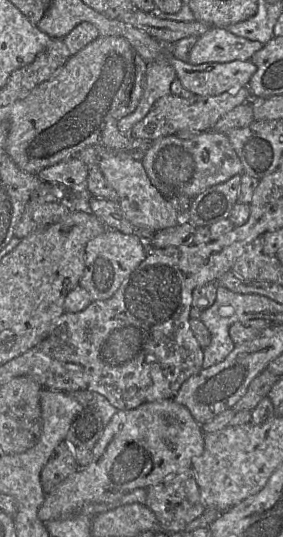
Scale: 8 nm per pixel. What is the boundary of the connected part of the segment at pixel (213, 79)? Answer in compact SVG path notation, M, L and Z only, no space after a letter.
M168 56L183 87L195 96L217 96L247 87L257 67L251 60L190 64Z

